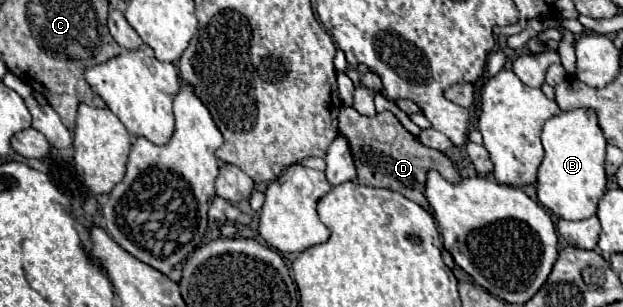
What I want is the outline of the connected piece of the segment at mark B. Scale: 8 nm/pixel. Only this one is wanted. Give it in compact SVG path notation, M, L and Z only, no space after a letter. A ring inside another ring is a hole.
M568 110L552 116L542 130L544 160L538 168L538 202L564 220L584 220L596 214L598 200L606 190L606 138L598 126L594 110Z

